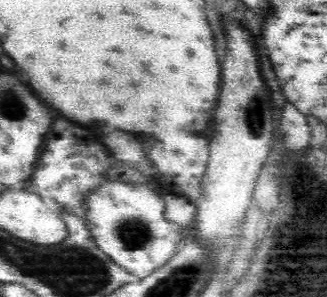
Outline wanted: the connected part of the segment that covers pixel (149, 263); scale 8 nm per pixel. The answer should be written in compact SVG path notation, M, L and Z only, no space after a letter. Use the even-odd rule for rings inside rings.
M107 181L87 195L83 207L86 227L94 243L115 264L133 276L147 277L165 265L184 242L181 236L182 226L168 220L165 200L147 185Z

